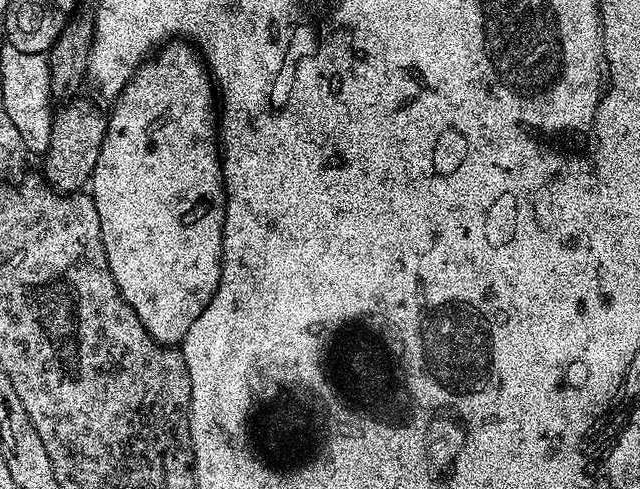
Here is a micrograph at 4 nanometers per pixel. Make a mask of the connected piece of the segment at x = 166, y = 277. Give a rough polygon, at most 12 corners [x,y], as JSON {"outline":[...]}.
{"outline":[[215,88],[116,97],[91,177],[125,303],[177,346],[221,281]]}

